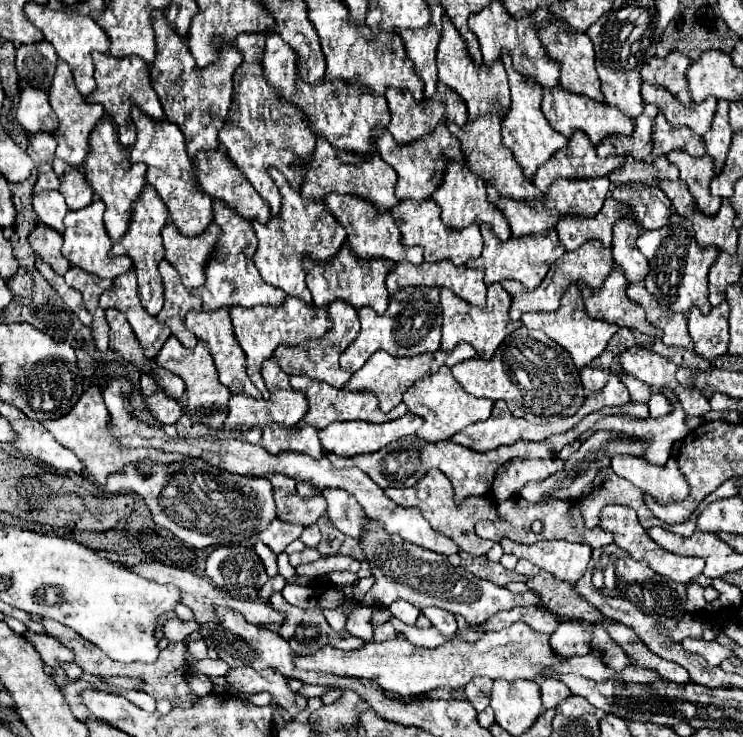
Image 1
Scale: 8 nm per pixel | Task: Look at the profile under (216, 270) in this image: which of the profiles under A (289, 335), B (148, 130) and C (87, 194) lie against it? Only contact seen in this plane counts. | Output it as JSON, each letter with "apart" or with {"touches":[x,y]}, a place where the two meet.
{"A":{"touches":[258,305]},"B":{"touches":[212,210]},"C":"apart"}

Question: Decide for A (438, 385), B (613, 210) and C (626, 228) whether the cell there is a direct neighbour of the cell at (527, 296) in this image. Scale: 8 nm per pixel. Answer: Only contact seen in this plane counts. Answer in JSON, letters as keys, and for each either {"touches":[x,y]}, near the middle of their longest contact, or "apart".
{"A":"apart","B":{"touches":[587,241]},"C":{"touches":[612,255]}}

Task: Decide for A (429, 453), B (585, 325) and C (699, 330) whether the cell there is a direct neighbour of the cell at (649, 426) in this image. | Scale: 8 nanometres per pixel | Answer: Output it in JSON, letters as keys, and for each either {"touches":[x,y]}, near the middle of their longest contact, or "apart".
{"A":{"touches":[567,444]},"B":"apart","C":"apart"}

